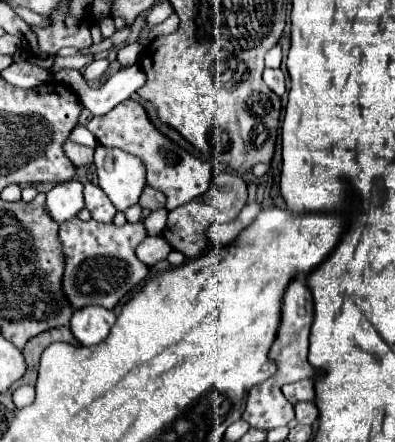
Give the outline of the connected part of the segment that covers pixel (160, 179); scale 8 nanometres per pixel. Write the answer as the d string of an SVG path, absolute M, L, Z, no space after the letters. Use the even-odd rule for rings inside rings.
M127 99L117 107L113 107L109 113L93 117L85 127L97 137L99 145L117 147L123 149L125 153L139 157L147 169L147 185L163 191L163 195L167 197L165 203L167 209L175 209L203 195L211 183L211 163L187 153L185 149L175 145L169 137L159 133L139 101Z

